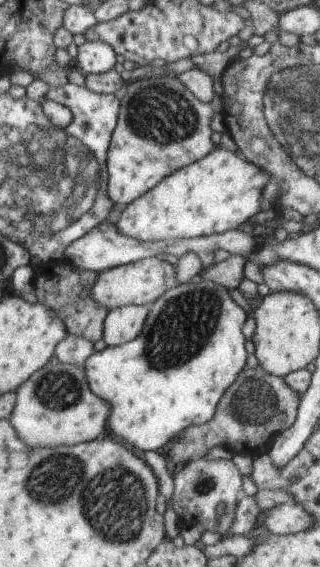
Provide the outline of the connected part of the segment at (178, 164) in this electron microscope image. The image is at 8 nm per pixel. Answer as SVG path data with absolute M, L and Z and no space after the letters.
M173 73L157 77L147 76L129 83L126 95L122 98L119 124L109 148L110 197L117 206L125 208L134 203L138 198L151 192L169 175L215 151L207 120L213 114L213 110L222 112L222 109L221 97L215 96L211 103L202 103Z

